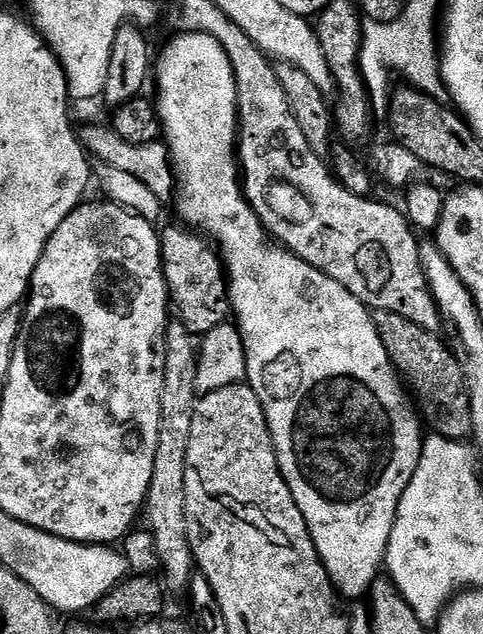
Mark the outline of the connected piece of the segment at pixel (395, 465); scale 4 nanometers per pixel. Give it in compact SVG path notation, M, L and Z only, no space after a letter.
M178 32L174 34L174 37L166 44L166 49L162 53L157 53L156 56L156 80L158 76L158 100L156 99L156 111L158 114L158 119L162 121L162 136L164 137L164 143L167 148L170 149L170 163L174 165L174 179L176 181L176 201L178 200L178 216L183 225L189 226L191 229L197 230L202 233L203 236L209 238L216 245L224 265L224 271L228 277L228 295L230 297L230 306L233 315L236 317L236 325L242 334L243 346L246 351L246 377L250 388L257 394L262 403L262 408L266 412L266 421L270 427L270 437L274 443L274 449L276 450L276 458L278 459L278 468L282 472L282 477L284 482L288 482L288 490L292 490L292 498L296 498L296 506L300 506L300 514L304 514L304 518L308 522L310 527L310 533L314 539L314 545L316 550L320 554L322 559L322 564L326 567L326 573L331 582L334 583L334 591L338 593L339 597L343 601L354 600L350 602L358 602L358 600L369 593L370 587L374 584L375 580L379 579L380 573L383 571L386 562L386 547L390 541L390 535L392 534L392 526L396 522L396 510L400 506L400 498L404 494L404 490L408 486L408 482L412 482L412 474L416 474L416 466L420 462L420 454L422 453L422 442L424 439L424 431L422 432L423 425L420 423L419 413L416 411L415 405L412 403L411 397L408 395L407 389L404 387L403 381L400 379L397 372L394 370L393 364L390 363L388 354L384 350L384 342L380 342L380 334L376 330L374 325L374 318L371 309L367 308L366 305L361 304L352 294L348 294L348 290L344 290L344 286L340 286L340 282L336 282L328 274L324 274L320 270L316 270L316 266L308 266L308 262L301 260L296 254L292 254L284 247L279 246L277 243L272 242L271 237L268 235L266 228L260 222L260 218L252 210L252 206L246 201L246 193L242 190L242 182L240 179L240 165L236 155L236 145L238 142L238 99L236 98L236 74L232 70L232 62L228 62L228 54L224 50L224 46L220 46L220 42L216 42L216 38L212 38L208 34L203 32Z

